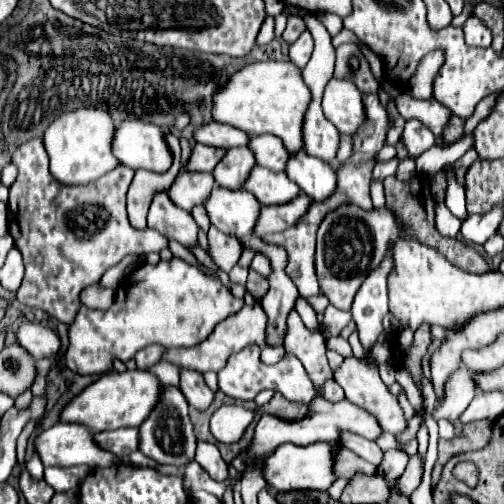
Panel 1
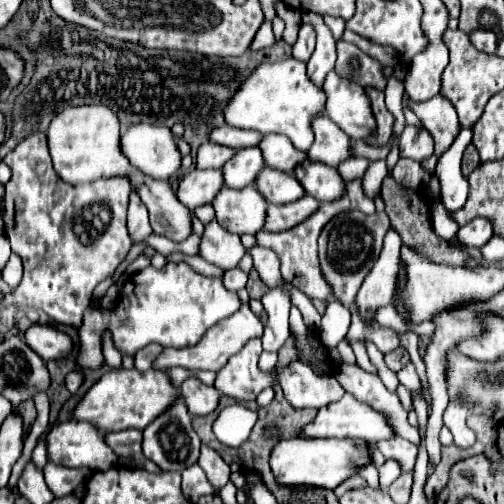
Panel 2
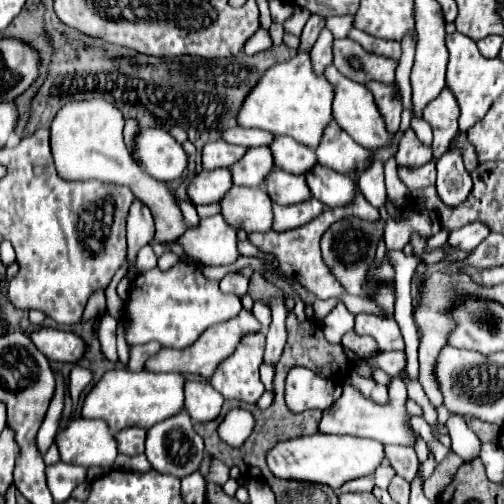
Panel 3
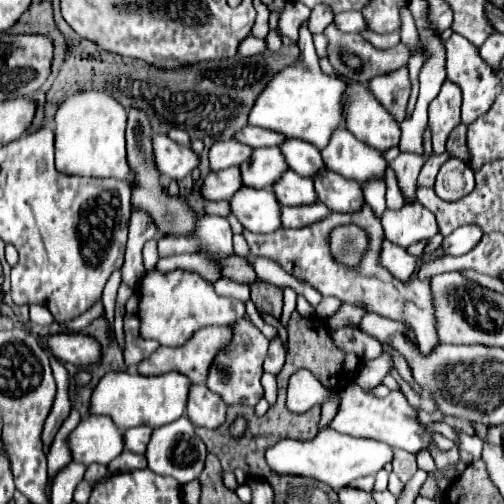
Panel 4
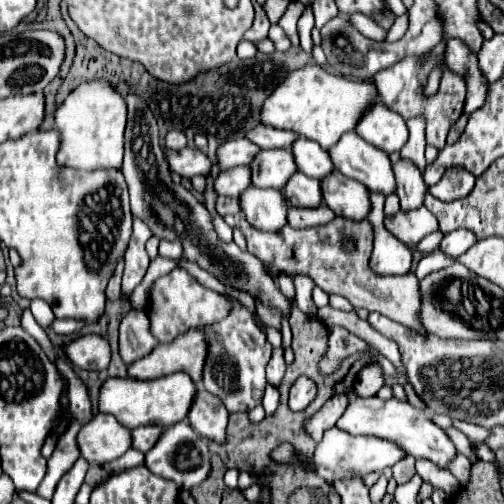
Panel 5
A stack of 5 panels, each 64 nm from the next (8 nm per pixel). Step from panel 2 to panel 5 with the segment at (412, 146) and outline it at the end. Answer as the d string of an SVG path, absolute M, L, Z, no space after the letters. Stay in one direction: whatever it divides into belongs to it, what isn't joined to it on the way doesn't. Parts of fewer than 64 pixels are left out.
M400 160L394 164L394 174L398 182L396 194L400 198L400 210L408 212L412 208L420 208L426 194L426 184L420 170L412 162Z

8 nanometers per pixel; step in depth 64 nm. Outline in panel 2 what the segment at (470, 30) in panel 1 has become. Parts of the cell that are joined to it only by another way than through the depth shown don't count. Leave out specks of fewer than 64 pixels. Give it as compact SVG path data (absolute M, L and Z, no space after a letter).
M476 30L470 34L470 42L480 50L480 52L486 52L486 54L494 54L496 48L498 48L498 36L490 30Z

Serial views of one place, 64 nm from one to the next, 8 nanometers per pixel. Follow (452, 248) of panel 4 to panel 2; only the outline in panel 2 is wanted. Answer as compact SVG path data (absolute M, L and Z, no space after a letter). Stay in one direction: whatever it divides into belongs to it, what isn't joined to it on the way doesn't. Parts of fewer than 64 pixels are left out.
M474 218L472 222L464 224L456 232L456 242L466 248L480 248L484 246L492 236L492 224L488 218Z

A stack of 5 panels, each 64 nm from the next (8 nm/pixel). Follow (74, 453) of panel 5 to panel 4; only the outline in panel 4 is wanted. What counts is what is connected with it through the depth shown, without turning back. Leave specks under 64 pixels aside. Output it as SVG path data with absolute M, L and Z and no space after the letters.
M72 410L72 414L66 418L62 428L54 436L54 442L48 452L48 484L46 484L48 494L50 494L50 486L52 486L52 476L56 476L56 472L60 472L62 468L66 468L72 462L72 452L68 452L68 436L70 436L72 428L76 428L78 422L80 422L78 410Z

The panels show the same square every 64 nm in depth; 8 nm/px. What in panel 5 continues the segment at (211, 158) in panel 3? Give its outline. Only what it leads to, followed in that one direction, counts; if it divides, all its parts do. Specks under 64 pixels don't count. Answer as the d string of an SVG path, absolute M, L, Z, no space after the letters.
M236 138L236 140L228 140L218 148L218 162L222 170L228 170L234 166L250 164L258 152L260 148L252 144L248 138Z

